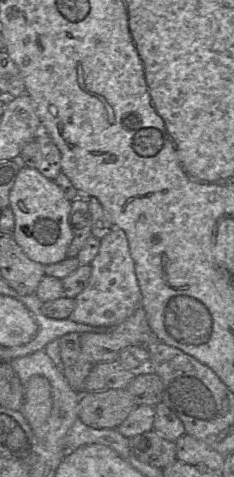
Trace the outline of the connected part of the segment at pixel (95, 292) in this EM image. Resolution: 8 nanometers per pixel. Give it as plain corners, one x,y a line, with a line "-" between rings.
115,229
100,239
99,251
90,266
91,276
88,284
75,297
75,308
69,319
95,327
115,326
142,305
134,261
130,254
127,235
122,229

